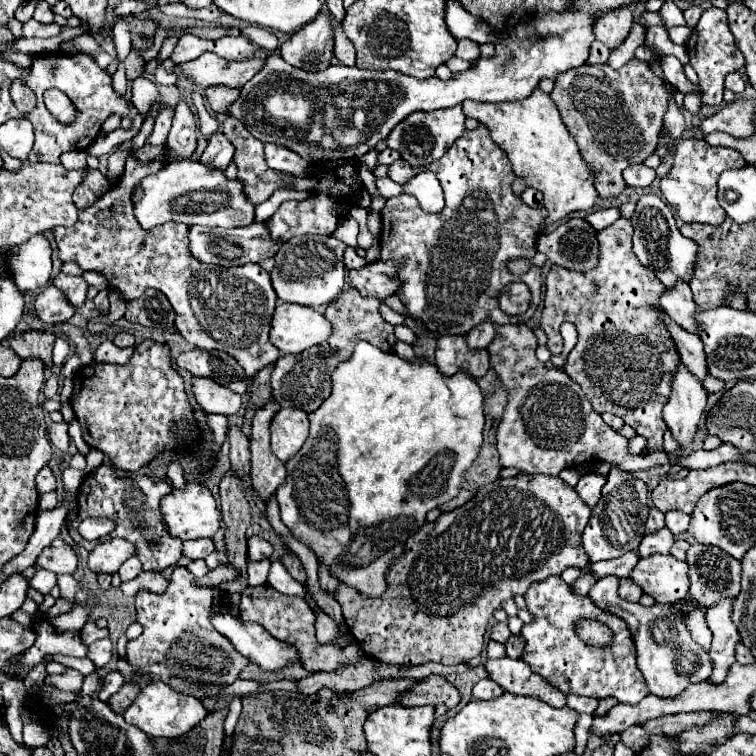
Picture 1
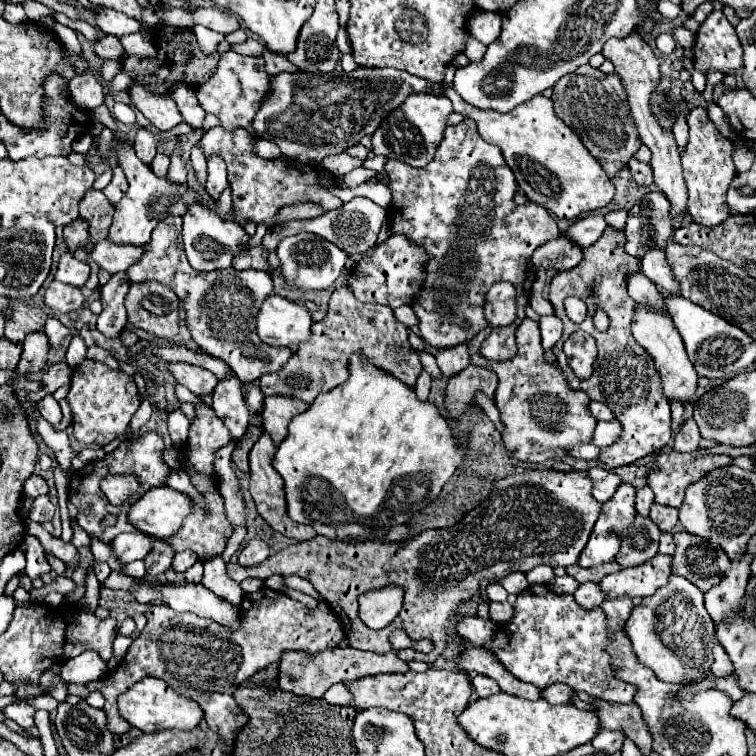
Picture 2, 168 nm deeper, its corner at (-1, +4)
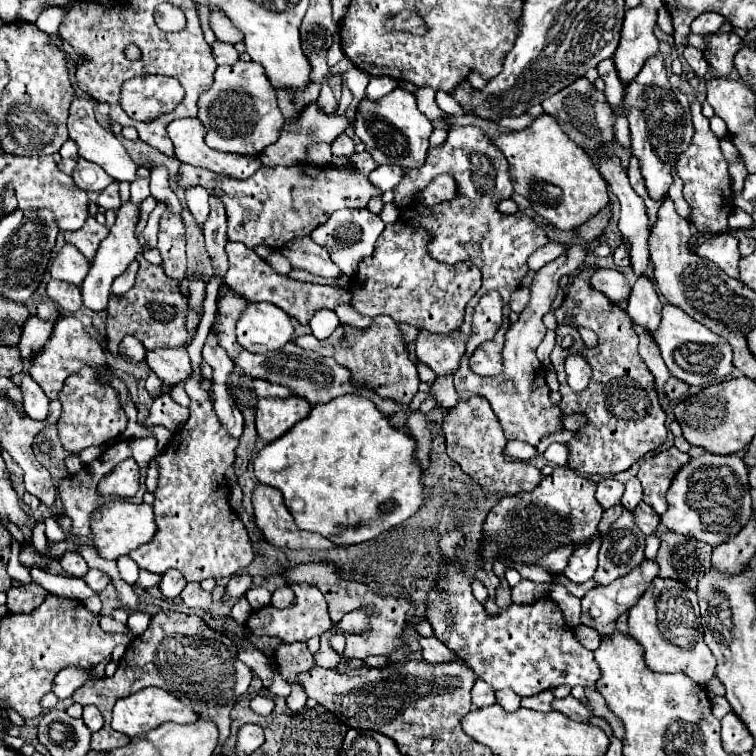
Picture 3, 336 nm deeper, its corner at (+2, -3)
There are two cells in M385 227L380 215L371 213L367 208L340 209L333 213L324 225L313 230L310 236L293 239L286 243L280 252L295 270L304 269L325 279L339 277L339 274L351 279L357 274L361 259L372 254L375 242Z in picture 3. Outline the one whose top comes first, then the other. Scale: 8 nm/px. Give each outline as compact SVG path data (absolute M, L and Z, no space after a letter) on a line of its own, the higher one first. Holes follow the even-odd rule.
M367 208L340 209L333 213L324 225L313 230L310 237L314 239L315 243L327 249L332 261L339 267L340 275L351 279L357 274L358 263L361 262L361 259L372 254L375 242L385 227L386 224L381 220L380 215L371 213Z
M310 236L293 239L292 242L286 243L280 252L290 261L295 270L304 269L312 275L325 279L339 277L341 274L327 249L315 243Z

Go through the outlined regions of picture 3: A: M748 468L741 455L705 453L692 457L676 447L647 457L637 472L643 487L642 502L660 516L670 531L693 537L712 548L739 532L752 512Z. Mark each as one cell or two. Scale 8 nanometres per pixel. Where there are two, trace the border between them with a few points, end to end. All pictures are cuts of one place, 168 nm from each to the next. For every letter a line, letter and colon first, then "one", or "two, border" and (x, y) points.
A: two, border (690, 459), (673, 474), (668, 489), (665, 492), (665, 510), (659, 515)

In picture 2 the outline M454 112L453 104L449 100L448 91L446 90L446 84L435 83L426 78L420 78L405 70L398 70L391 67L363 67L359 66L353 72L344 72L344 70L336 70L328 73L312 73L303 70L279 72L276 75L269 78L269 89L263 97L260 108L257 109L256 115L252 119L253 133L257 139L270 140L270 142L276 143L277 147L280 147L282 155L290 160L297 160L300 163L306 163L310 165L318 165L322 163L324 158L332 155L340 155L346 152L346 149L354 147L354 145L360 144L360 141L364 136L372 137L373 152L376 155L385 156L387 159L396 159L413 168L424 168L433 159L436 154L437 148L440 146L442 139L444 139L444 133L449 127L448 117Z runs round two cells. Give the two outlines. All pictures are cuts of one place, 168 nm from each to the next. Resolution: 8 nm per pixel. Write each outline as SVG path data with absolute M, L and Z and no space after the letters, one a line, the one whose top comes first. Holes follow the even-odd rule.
M359 66L353 72L336 69L328 73L312 73L300 69L279 72L269 78L269 89L252 119L253 133L257 139L276 143L286 158L317 166L324 158L340 155L346 149L360 144L364 136L373 136L387 116L396 111L411 94L441 96L448 94L448 91L444 82L435 83L391 67Z
M411 94L396 108L396 111L387 116L371 136L373 152L387 159L400 160L413 168L424 168L434 159L437 148L444 139L444 133L449 127L448 117L453 112L453 104L448 94L441 96Z

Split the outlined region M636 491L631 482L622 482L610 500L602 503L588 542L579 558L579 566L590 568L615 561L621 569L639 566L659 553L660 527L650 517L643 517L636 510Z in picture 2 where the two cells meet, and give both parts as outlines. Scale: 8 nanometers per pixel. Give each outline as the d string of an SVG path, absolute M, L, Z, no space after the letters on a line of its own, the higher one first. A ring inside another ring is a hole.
M622 482L616 489L616 493L610 500L602 503L601 513L598 515L592 533L590 533L588 542L585 544L584 551L581 552L579 558L579 566L582 568L590 568L598 566L598 564L606 564L615 561L615 558L620 552L620 547L623 543L623 532L627 531L634 522L638 511L636 510L636 491L634 484L631 482Z
M637 514L631 527L623 532L623 543L615 562L621 569L639 566L659 553L660 527L650 517Z

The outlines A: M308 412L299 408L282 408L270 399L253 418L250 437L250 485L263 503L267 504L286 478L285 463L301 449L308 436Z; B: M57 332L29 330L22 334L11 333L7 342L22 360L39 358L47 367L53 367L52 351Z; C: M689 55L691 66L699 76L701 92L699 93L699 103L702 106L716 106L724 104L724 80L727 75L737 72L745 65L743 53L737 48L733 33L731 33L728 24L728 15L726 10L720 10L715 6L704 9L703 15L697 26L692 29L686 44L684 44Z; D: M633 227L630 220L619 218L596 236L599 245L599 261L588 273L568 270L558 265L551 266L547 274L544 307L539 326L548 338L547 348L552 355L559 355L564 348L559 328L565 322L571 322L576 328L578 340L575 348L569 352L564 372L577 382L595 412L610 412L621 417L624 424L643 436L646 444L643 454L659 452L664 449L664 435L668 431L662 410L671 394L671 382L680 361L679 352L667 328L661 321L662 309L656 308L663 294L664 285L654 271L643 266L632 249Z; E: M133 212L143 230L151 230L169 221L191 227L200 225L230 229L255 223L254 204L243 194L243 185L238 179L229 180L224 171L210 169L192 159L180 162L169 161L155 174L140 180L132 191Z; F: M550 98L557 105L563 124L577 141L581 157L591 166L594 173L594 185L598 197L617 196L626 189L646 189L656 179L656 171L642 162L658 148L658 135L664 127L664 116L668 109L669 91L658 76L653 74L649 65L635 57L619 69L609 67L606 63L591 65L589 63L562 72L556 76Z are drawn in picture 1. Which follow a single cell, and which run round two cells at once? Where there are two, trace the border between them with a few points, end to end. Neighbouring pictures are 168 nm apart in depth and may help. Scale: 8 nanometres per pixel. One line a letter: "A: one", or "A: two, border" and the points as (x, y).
A: two, border (280, 407), (273, 414), (269, 425), (269, 446), (283, 462)
B: one
C: one
D: one
E: one
F: two, border (641, 163), (633, 163), (622, 172), (624, 183), (627, 186)

